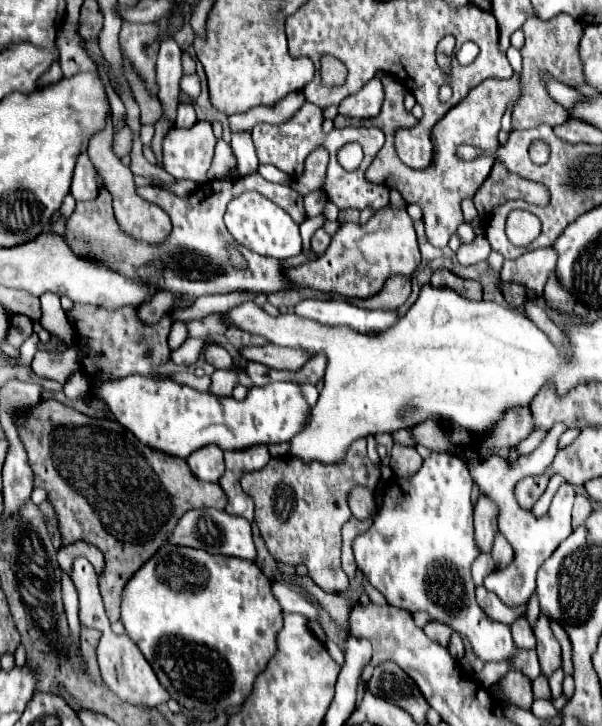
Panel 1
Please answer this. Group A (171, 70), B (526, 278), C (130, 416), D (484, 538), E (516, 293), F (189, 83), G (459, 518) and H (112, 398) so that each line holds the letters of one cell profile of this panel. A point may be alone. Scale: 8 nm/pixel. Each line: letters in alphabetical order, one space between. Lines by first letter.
A
B
C H
D
E
F
G

